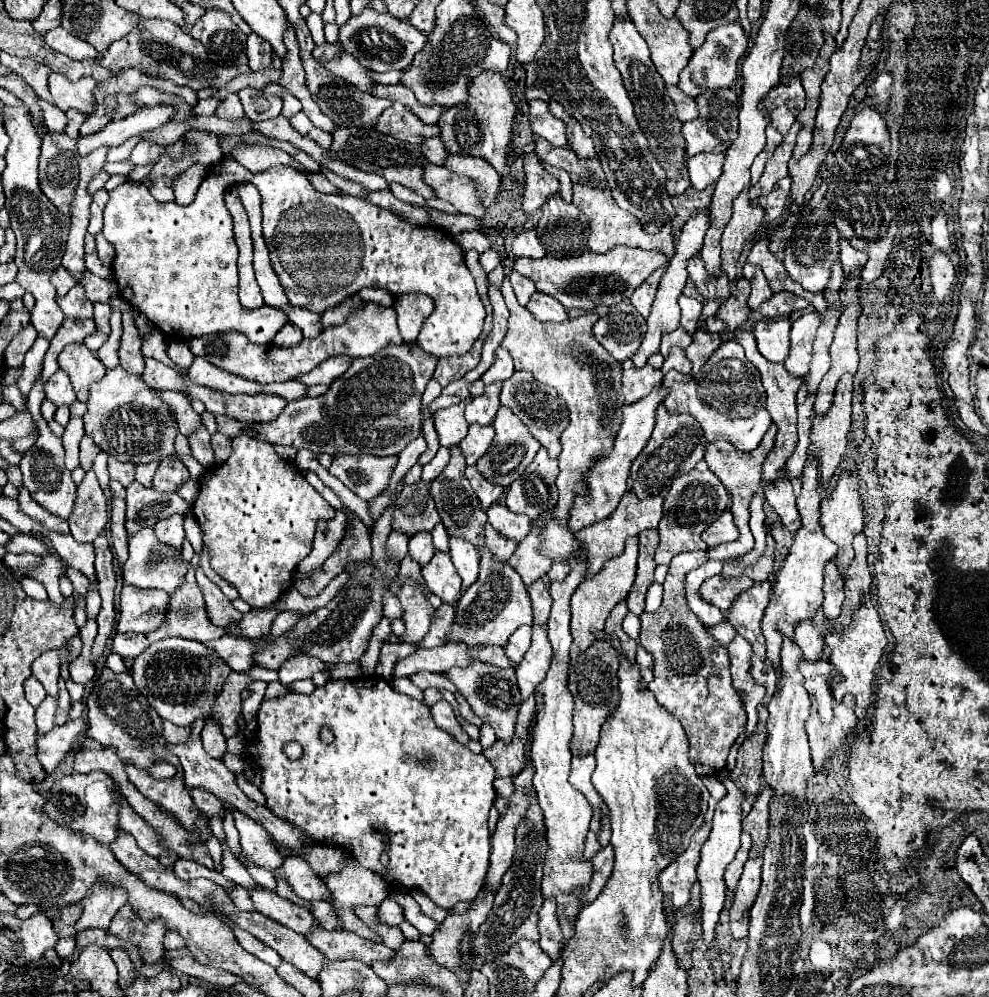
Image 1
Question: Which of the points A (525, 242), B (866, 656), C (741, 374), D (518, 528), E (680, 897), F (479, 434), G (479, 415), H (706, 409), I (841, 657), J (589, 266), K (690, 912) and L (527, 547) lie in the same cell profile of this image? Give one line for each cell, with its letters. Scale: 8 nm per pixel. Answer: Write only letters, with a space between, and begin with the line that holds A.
A
B I
C H
D
E
F
G
J
K
L

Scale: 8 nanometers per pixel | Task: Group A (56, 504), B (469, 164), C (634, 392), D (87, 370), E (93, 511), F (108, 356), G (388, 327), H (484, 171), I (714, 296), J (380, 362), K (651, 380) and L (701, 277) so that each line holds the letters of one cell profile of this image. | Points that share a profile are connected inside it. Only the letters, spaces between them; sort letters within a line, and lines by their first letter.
A
B H
C K
D
E
F
G
I L
J

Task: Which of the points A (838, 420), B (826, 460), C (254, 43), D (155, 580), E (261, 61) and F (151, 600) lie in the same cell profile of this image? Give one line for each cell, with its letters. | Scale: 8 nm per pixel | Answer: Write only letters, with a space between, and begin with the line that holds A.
A B
C E
D
F

